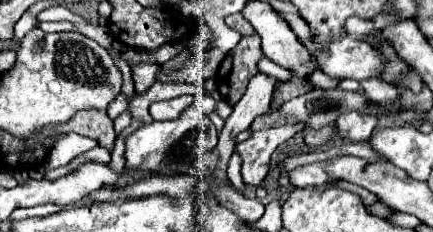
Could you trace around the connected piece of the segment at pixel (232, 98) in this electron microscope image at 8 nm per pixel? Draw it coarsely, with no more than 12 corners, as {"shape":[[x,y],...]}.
{"shape":[[243,36],[221,62],[215,82],[235,106],[259,72],[259,36]]}

